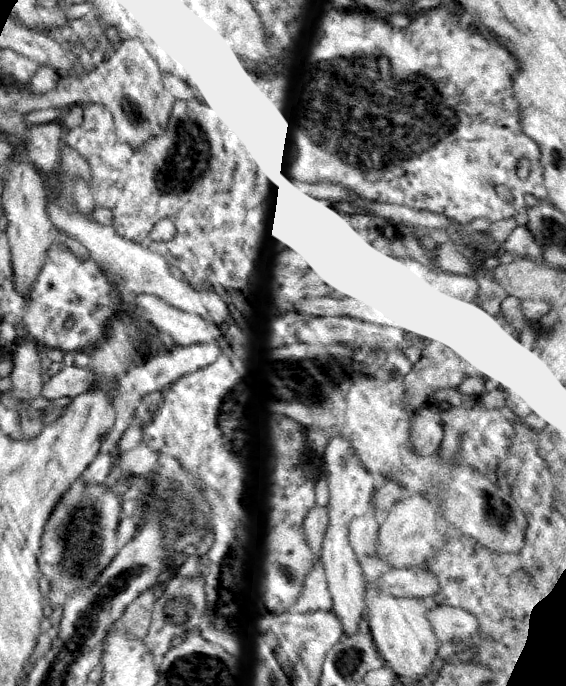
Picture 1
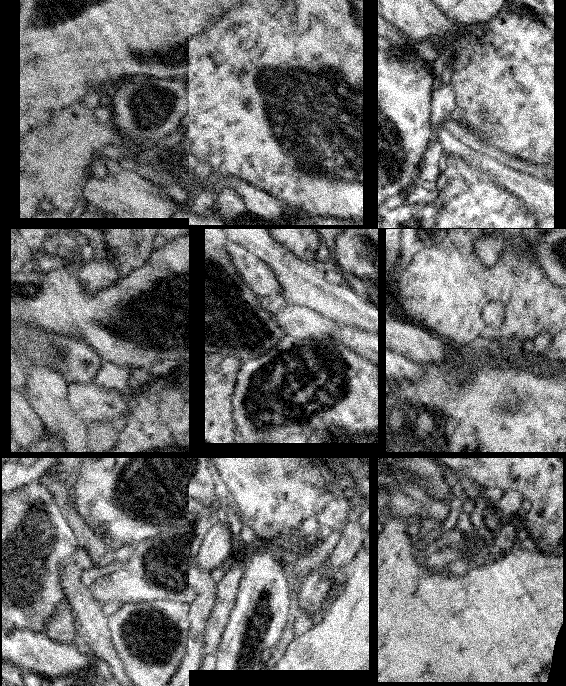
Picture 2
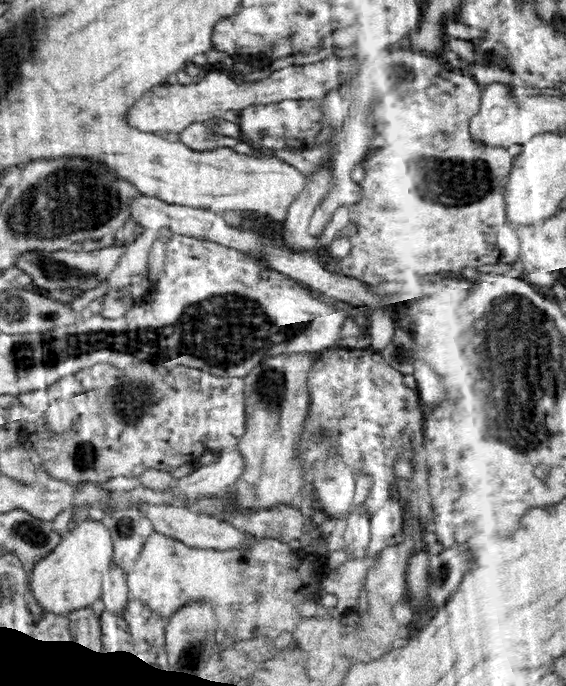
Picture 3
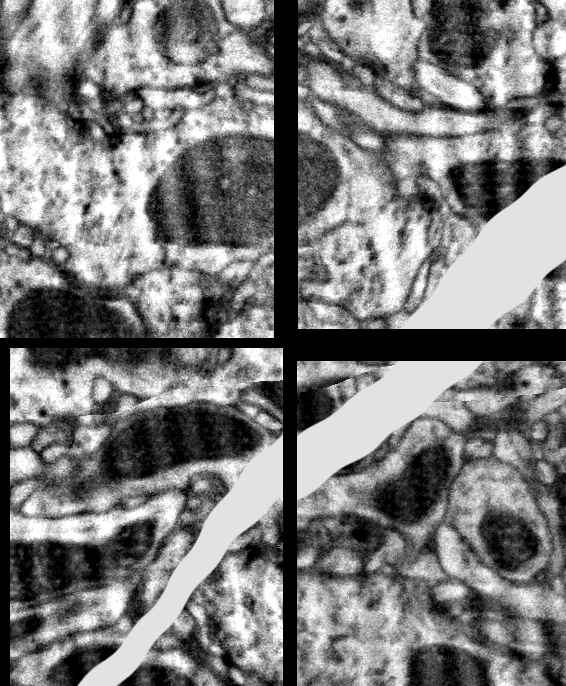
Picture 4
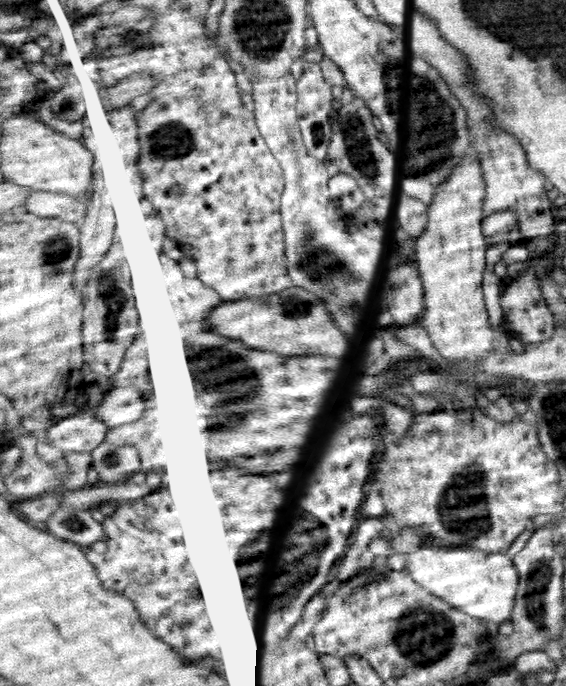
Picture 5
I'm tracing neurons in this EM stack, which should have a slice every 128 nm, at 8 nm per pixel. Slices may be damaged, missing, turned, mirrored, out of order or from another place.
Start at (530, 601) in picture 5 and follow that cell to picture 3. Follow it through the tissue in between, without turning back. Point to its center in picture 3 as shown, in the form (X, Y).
(502, 120)

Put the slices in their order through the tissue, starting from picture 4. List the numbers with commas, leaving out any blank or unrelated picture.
4, 2, 1, 3, 5

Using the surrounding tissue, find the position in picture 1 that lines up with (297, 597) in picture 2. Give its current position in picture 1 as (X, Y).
(77, 563)

